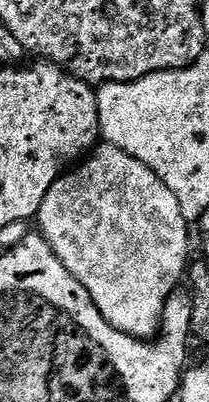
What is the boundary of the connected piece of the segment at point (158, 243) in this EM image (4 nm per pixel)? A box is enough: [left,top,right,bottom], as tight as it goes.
[35,144,191,339]

